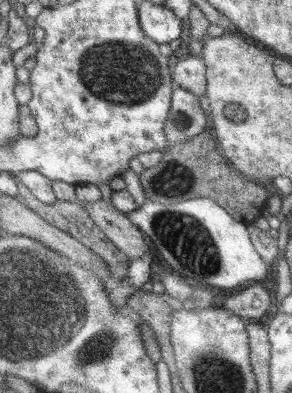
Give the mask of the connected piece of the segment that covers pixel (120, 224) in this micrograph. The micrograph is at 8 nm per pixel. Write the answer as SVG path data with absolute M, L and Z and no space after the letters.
M98 200L84 208L106 237L131 261L150 251L148 239L130 218L111 203Z

